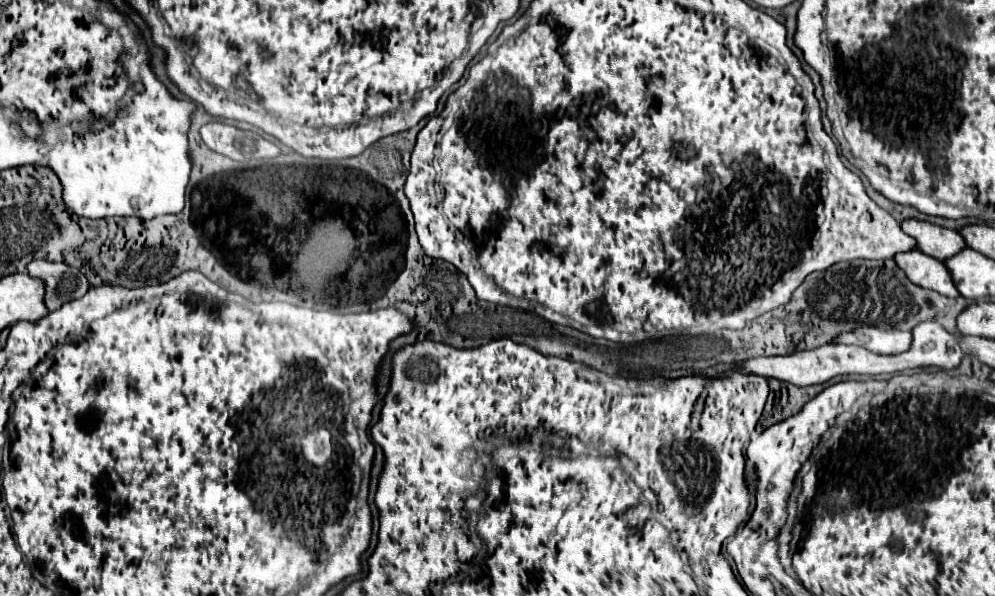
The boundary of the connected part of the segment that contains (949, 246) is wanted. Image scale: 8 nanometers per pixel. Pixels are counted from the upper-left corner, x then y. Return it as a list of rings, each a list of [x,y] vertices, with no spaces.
[[[904,220],[902,230],[906,234],[910,234],[912,238],[916,238],[918,248],[924,254],[928,254],[940,262],[956,256],[958,252],[962,252],[966,248],[966,242],[960,232],[954,232],[954,230],[948,230],[948,228],[930,224],[930,222]]]

